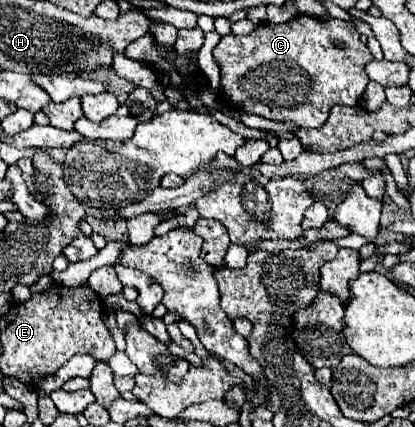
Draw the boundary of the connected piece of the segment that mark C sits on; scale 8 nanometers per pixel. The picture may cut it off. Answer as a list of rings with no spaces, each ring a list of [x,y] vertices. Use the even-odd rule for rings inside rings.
[[[296,16],[284,24],[260,24],[248,36],[228,34],[214,48],[214,58],[222,74],[222,90],[226,98],[252,112],[276,122],[294,122],[300,128],[320,128],[328,118],[332,106],[358,106],[368,86],[364,66],[372,60],[368,46],[360,40],[358,30],[344,20],[318,20],[312,16]]]

